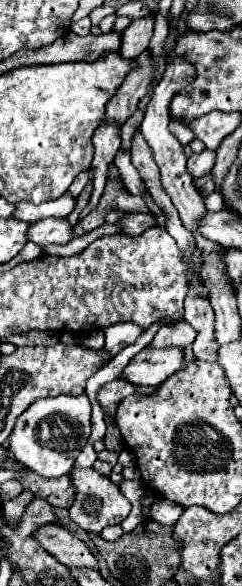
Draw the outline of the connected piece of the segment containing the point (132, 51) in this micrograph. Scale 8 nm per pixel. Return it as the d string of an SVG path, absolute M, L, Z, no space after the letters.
M145 16L145 18L139 18L137 22L131 22L123 32L121 32L121 58L123 60L133 60L137 58L147 46L149 46L149 40L153 36L153 16Z

